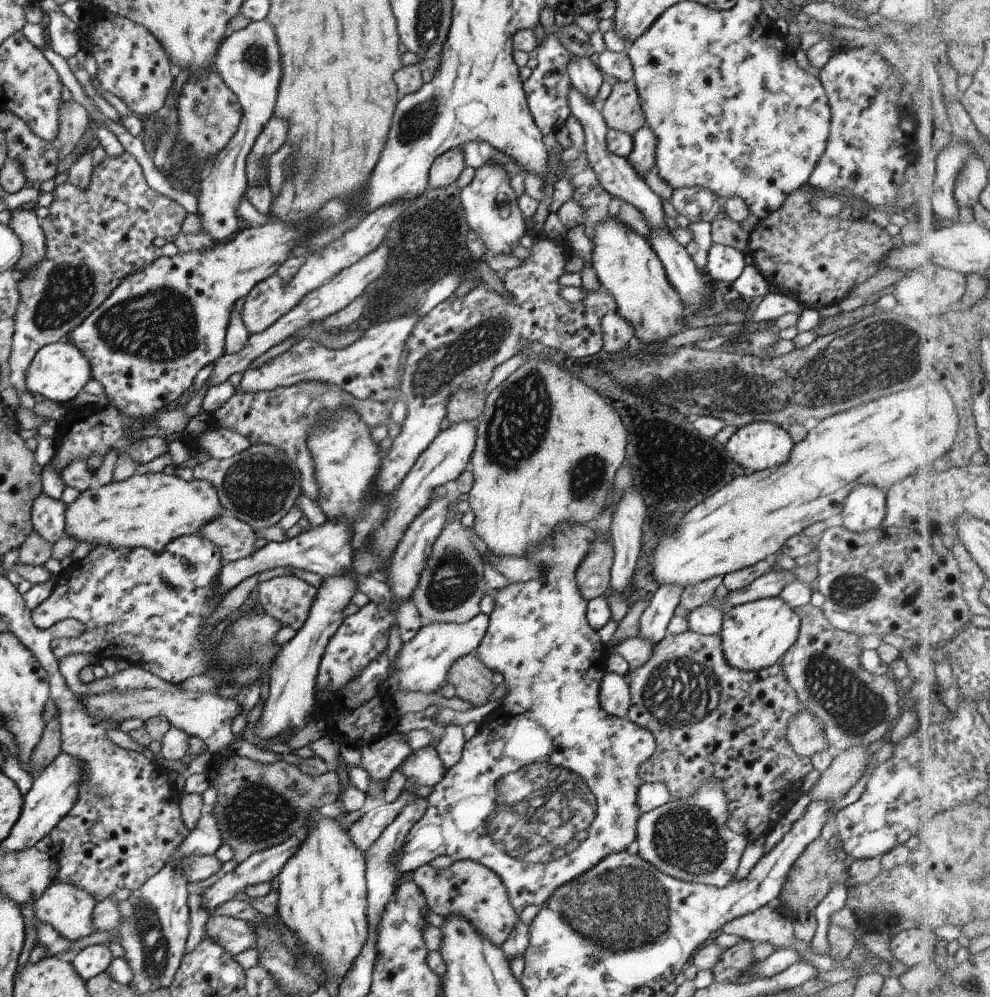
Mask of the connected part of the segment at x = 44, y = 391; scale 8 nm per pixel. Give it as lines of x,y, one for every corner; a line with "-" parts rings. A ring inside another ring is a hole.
66,338
43,345
34,354
24,374
24,388
32,395
40,394
58,404
69,405
90,379
88,360

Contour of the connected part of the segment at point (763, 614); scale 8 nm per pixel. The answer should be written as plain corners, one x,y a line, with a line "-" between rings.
778,596
743,603
727,610
722,614
721,648
725,660
738,671
758,671
780,662
785,651
795,642
800,625
800,618

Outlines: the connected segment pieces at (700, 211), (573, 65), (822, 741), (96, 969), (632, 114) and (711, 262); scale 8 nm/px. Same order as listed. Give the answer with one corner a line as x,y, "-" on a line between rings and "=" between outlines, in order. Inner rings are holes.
683,187
672,190
668,201
676,214
685,216
690,223
711,222
720,211
720,199
703,187
=
571,53
566,64
566,71
571,87
595,103
594,98
603,82
602,72
597,65
593,64
589,57
577,57
=
803,707
788,722
786,739
793,752
802,757
810,757
812,754
830,749
822,726
=
100,944
89,945
75,954
71,966
81,980
89,980
103,973
113,958
107,946
=
632,80
616,81
609,96
599,105
599,111
608,129
631,136
646,122
=
712,243
707,251
704,270
711,279
731,284
745,266
743,258
744,253
736,248

